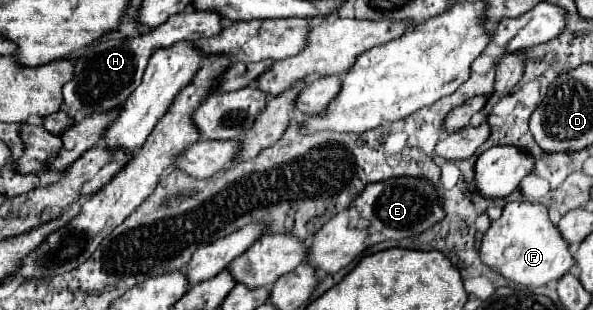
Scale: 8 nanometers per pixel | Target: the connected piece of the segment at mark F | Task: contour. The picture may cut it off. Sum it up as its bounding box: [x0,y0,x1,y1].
[480,200,576,286]

